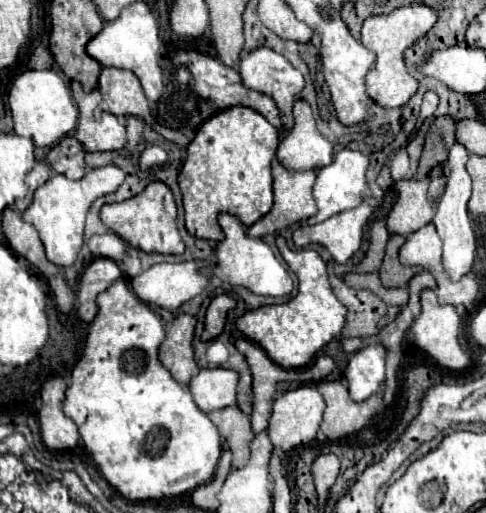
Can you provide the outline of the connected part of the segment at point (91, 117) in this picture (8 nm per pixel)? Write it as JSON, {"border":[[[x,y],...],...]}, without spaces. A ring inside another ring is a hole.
{"border":[[[72,82],[74,100],[80,110],[80,122],[76,138],[82,142],[86,152],[108,152],[122,150],[128,144],[126,128],[120,118],[100,110],[100,90],[84,92],[80,82]]]}

